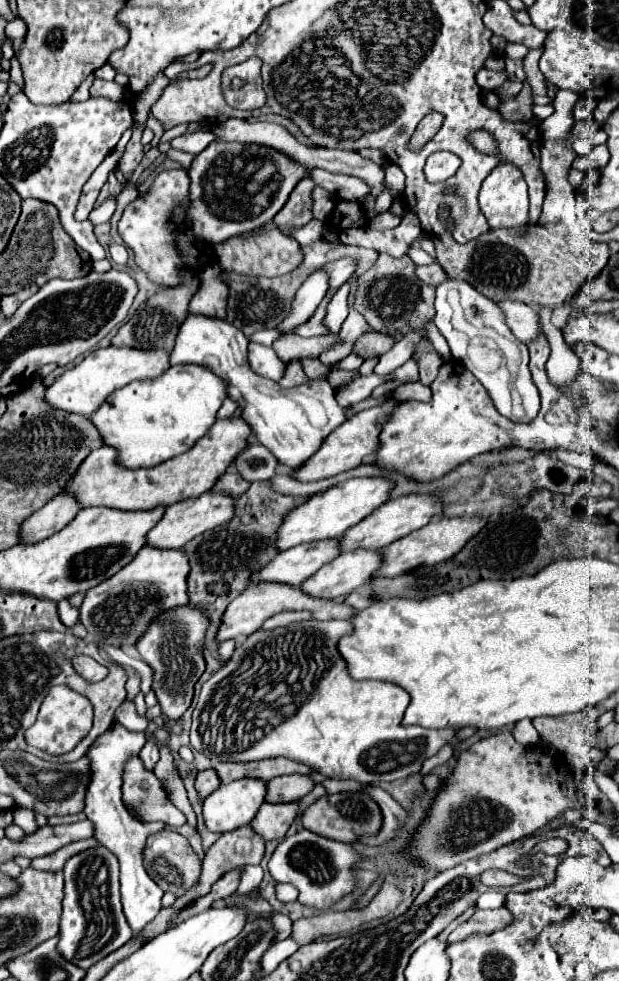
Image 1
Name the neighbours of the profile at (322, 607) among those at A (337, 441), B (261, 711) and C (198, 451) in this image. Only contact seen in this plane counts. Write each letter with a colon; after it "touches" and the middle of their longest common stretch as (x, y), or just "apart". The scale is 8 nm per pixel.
A: apart
B: touches (331, 619)
C: apart

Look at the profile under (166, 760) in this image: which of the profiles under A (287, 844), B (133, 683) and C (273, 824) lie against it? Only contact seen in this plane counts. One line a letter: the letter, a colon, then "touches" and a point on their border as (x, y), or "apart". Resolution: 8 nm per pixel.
A: apart
B: apart
C: apart

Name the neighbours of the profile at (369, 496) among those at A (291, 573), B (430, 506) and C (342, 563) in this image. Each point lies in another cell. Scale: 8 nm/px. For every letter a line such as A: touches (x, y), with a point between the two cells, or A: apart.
A: touches (308, 542)
B: touches (363, 517)
C: apart

